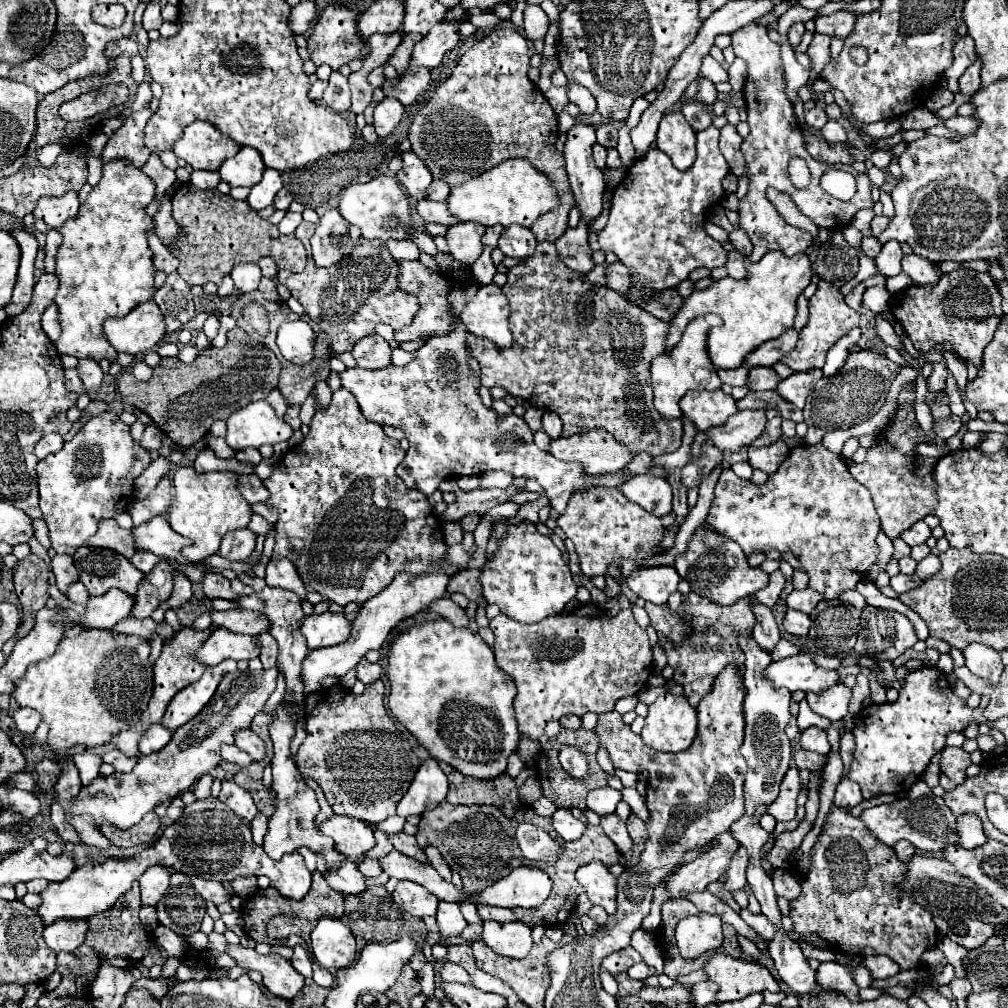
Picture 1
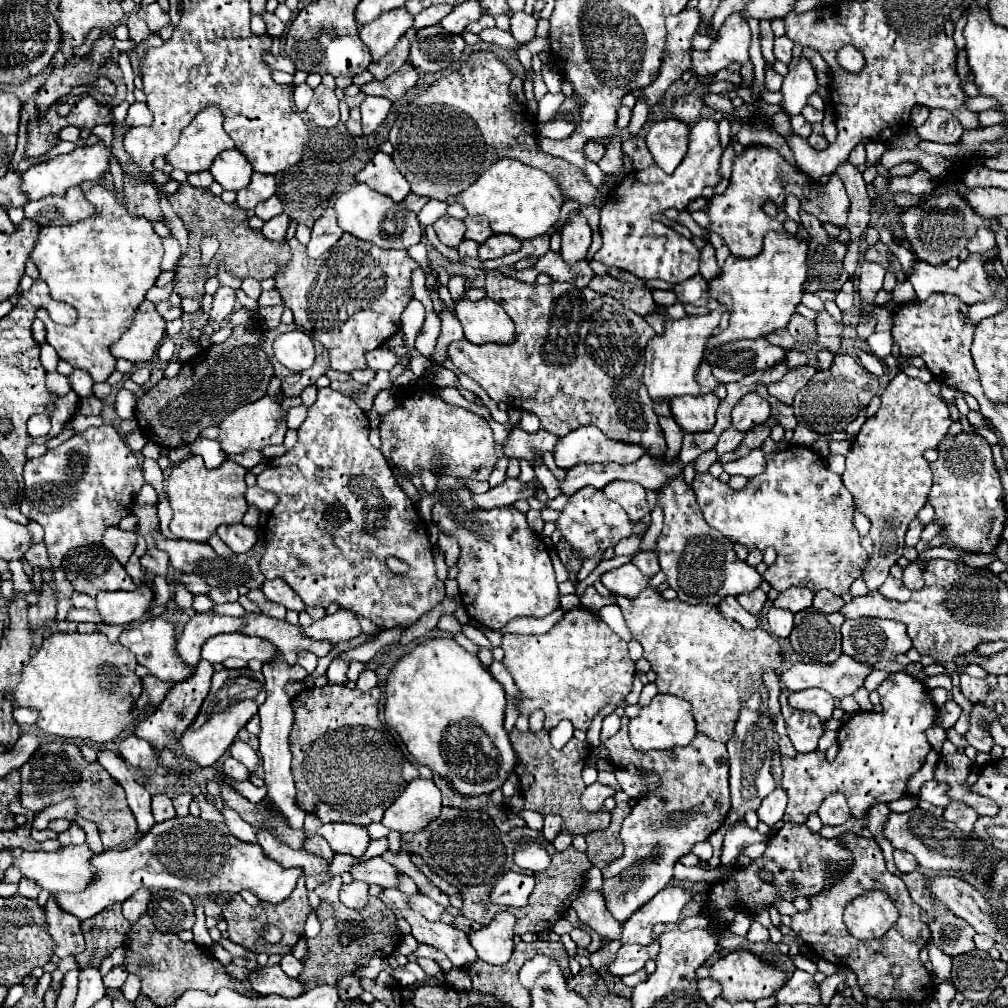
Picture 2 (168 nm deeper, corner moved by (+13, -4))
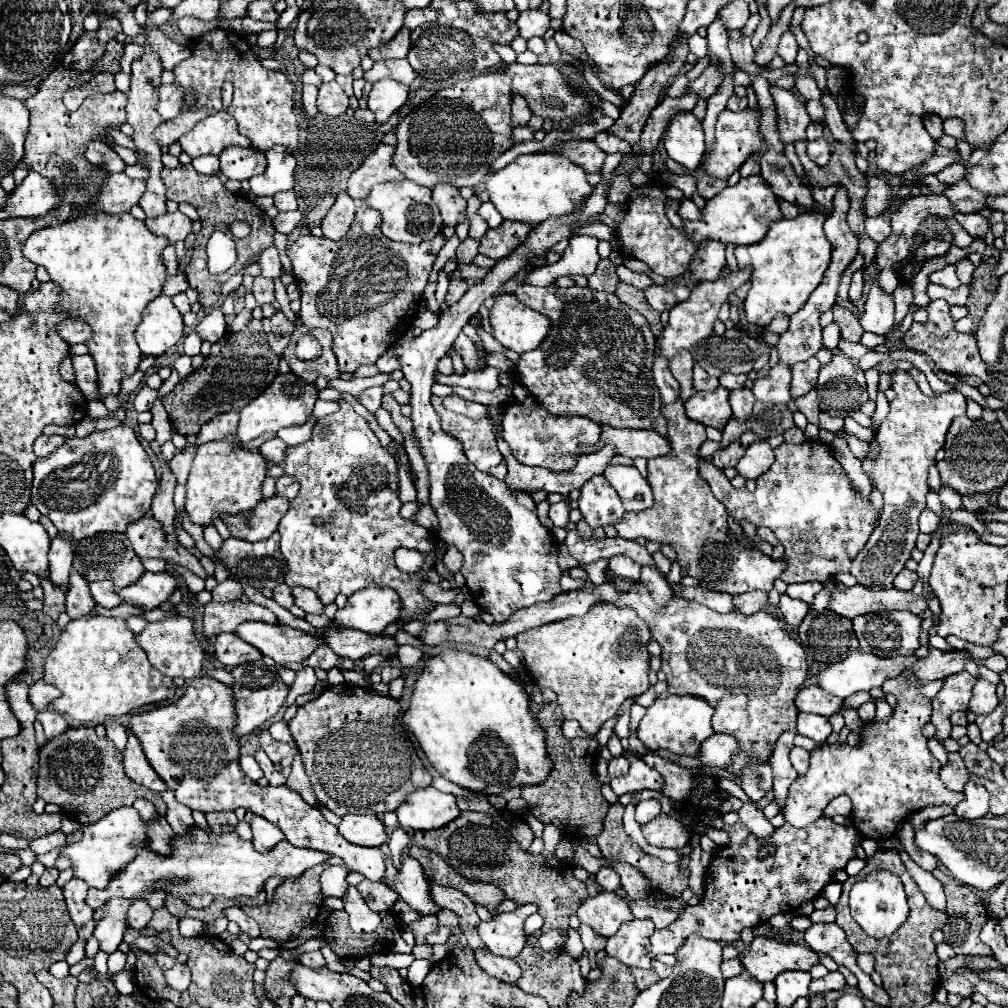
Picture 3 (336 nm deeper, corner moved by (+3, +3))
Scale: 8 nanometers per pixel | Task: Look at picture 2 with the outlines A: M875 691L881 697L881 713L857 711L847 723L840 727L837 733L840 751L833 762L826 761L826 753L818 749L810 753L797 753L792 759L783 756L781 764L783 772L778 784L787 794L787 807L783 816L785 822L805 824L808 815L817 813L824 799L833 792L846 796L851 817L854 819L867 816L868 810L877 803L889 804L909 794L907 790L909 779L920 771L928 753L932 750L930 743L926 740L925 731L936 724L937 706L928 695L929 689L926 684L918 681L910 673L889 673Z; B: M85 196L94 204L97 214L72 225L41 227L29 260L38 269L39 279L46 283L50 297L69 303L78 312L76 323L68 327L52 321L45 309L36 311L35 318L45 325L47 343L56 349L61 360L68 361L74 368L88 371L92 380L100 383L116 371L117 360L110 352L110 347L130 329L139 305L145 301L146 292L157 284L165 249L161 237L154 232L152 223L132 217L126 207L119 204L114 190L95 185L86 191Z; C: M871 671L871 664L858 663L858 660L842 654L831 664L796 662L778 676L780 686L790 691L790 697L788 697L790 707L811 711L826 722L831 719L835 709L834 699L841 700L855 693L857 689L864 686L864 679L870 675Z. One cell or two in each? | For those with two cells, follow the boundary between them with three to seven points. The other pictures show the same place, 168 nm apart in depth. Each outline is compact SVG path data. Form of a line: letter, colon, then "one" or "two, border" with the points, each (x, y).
A: one
B: one
C: two, border (790, 692), (817, 687), (825, 690), (834, 698)

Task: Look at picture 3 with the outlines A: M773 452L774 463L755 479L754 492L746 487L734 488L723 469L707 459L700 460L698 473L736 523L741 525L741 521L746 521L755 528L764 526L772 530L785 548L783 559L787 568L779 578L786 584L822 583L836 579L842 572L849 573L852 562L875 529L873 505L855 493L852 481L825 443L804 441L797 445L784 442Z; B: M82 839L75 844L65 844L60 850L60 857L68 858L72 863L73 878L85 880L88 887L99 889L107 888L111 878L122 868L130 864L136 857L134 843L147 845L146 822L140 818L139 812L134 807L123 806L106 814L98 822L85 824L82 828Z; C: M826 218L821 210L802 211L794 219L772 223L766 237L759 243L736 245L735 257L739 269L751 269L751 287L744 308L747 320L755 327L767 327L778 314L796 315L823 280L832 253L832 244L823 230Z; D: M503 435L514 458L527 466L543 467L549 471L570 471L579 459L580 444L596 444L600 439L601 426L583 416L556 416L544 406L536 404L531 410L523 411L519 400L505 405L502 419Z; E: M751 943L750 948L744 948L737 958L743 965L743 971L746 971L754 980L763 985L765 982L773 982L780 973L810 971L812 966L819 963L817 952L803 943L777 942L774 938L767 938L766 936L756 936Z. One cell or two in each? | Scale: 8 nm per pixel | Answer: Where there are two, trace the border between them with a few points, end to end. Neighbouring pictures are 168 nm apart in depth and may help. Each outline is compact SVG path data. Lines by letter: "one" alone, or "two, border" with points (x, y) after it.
A: one
B: one
C: one
D: one
E: one

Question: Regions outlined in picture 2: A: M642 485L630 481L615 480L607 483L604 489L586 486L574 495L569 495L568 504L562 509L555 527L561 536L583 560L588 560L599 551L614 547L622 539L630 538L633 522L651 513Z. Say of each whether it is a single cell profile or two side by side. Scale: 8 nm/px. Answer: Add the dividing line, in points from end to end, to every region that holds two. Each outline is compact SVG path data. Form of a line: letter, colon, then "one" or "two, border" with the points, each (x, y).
A: two, border (601, 489), (608, 498), (611, 498), (622, 509), (632, 522)

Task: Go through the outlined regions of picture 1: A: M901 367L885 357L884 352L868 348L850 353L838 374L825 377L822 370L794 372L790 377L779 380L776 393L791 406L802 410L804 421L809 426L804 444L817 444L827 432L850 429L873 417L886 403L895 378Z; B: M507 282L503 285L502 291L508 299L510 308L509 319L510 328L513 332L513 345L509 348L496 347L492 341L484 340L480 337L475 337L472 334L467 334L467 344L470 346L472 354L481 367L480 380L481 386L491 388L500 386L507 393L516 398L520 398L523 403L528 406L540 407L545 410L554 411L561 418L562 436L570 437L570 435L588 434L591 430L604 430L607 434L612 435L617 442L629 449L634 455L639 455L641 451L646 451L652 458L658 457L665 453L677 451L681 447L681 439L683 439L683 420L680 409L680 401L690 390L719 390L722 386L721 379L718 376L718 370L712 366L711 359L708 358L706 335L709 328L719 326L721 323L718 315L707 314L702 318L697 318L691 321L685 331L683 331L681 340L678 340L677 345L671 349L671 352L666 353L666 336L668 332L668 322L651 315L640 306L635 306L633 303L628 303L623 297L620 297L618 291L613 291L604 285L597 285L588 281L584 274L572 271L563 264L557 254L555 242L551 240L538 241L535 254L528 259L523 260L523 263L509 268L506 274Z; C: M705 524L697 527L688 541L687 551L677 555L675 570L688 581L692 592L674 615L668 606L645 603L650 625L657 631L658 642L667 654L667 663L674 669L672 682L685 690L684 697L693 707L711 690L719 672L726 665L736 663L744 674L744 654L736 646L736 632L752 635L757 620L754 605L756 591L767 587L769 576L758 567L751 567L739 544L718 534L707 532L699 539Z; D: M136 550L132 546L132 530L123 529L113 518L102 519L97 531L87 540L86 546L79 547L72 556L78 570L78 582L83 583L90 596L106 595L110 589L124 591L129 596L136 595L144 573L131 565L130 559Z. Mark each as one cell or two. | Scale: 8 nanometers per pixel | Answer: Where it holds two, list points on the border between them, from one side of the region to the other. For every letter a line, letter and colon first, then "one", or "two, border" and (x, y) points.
A: two, border (824, 376), (814, 385), (814, 388), (806, 397), (802, 410)
B: two, border (665, 352), (657, 355), (650, 362), (649, 377), (653, 405), (664, 418), (679, 419)
C: two, border (691, 592), (717, 605), (730, 605), (738, 598), (751, 594), (754, 596)
D: two, border (86, 546), (109, 548), (129, 559)

